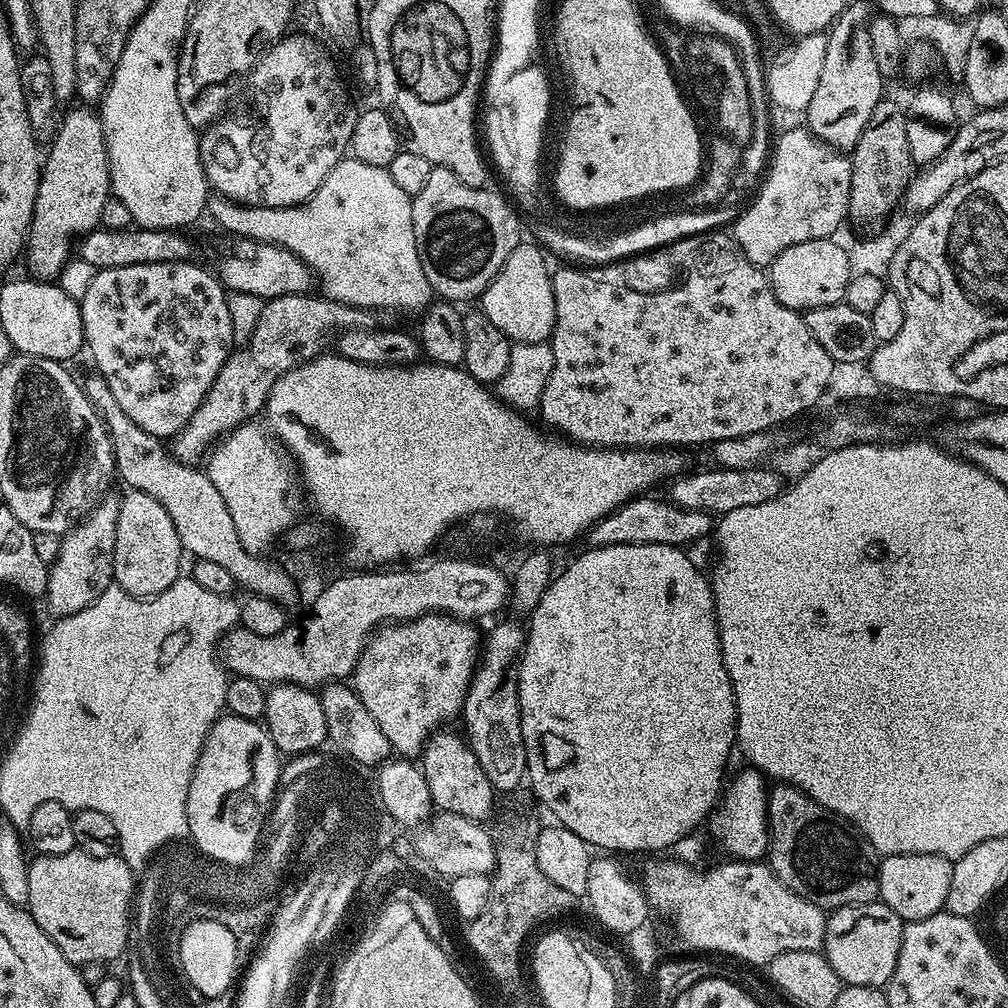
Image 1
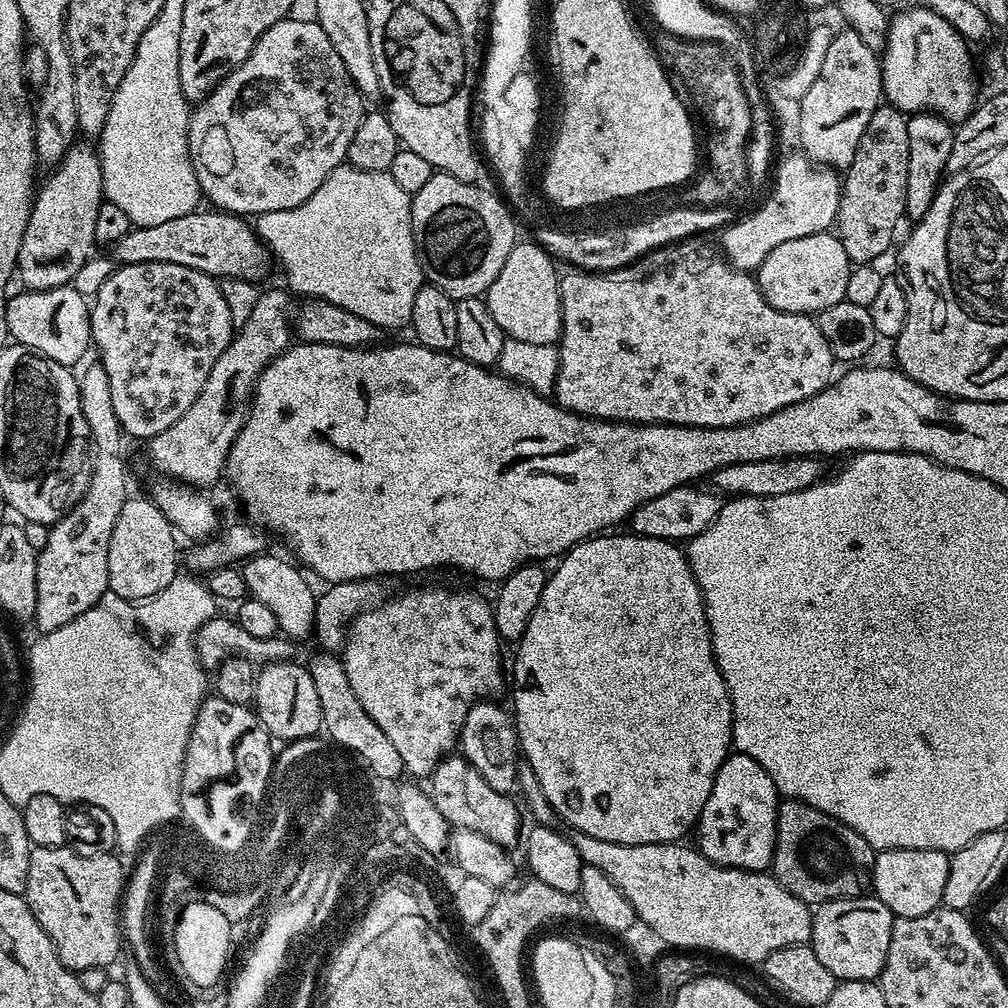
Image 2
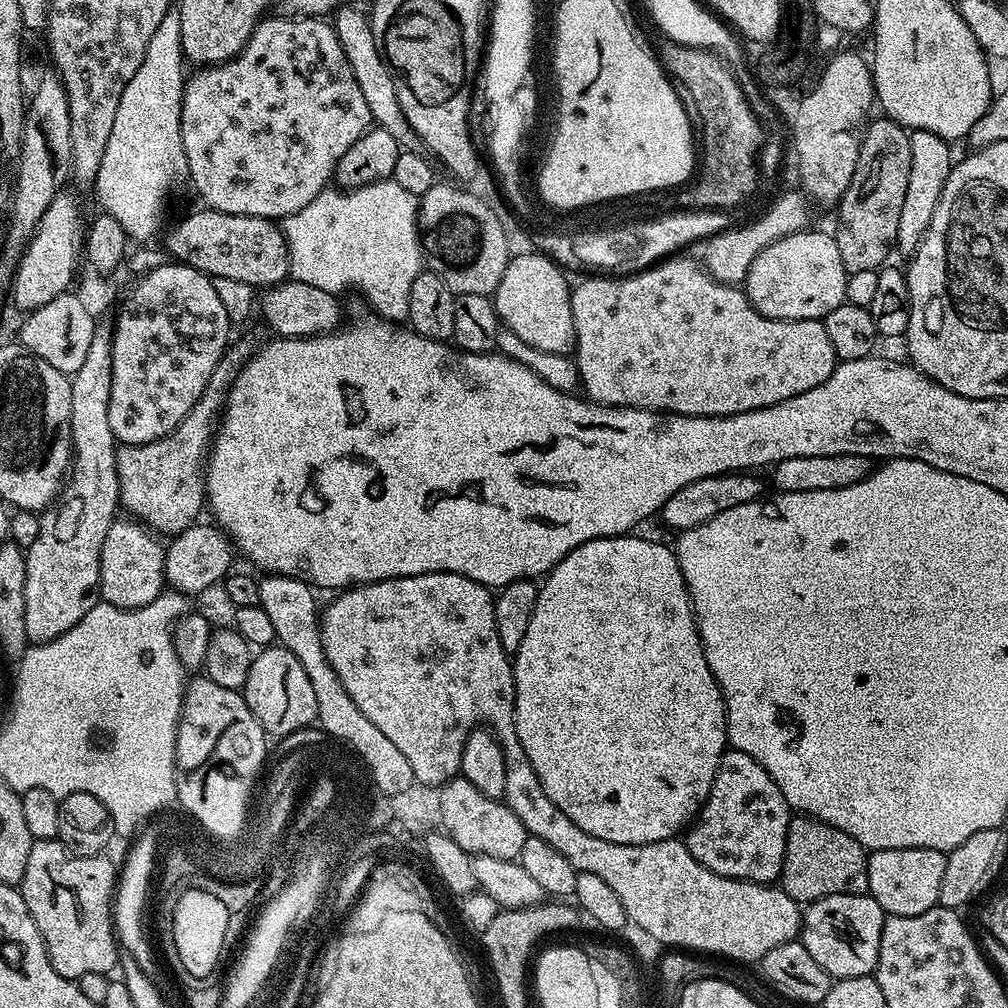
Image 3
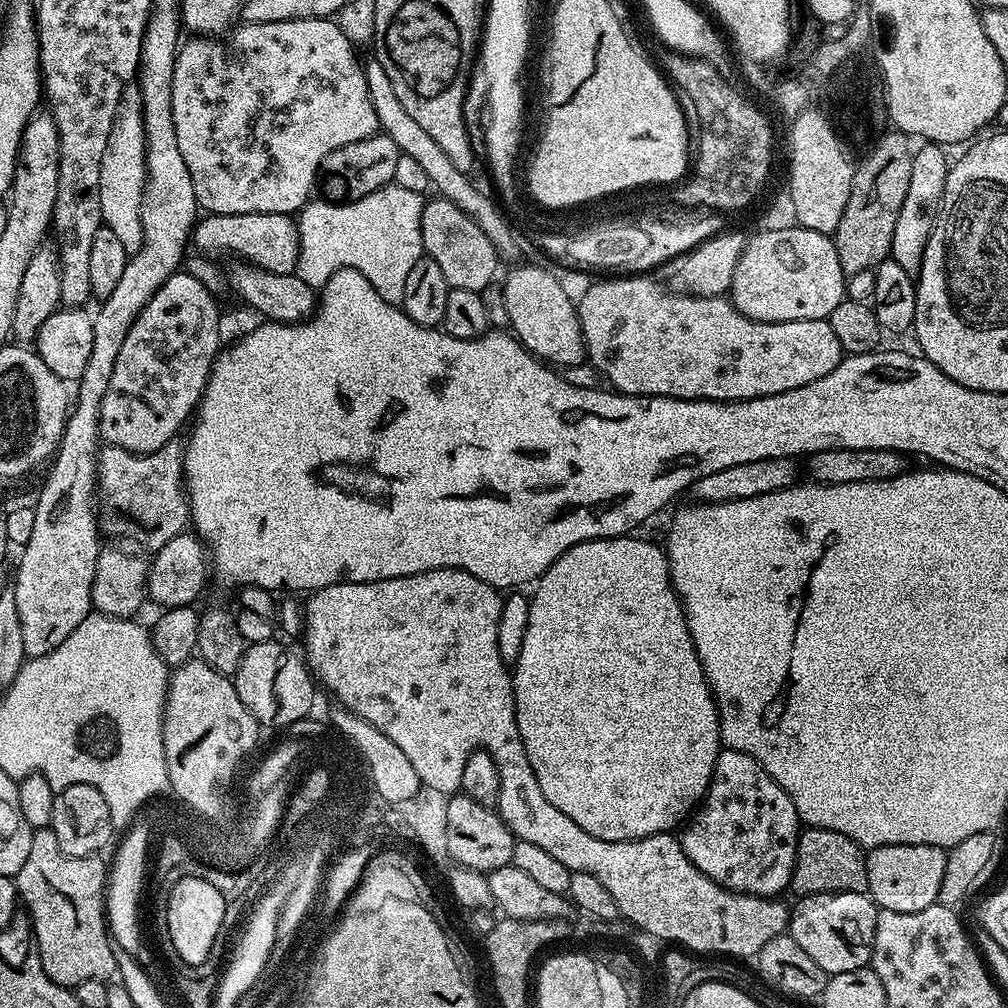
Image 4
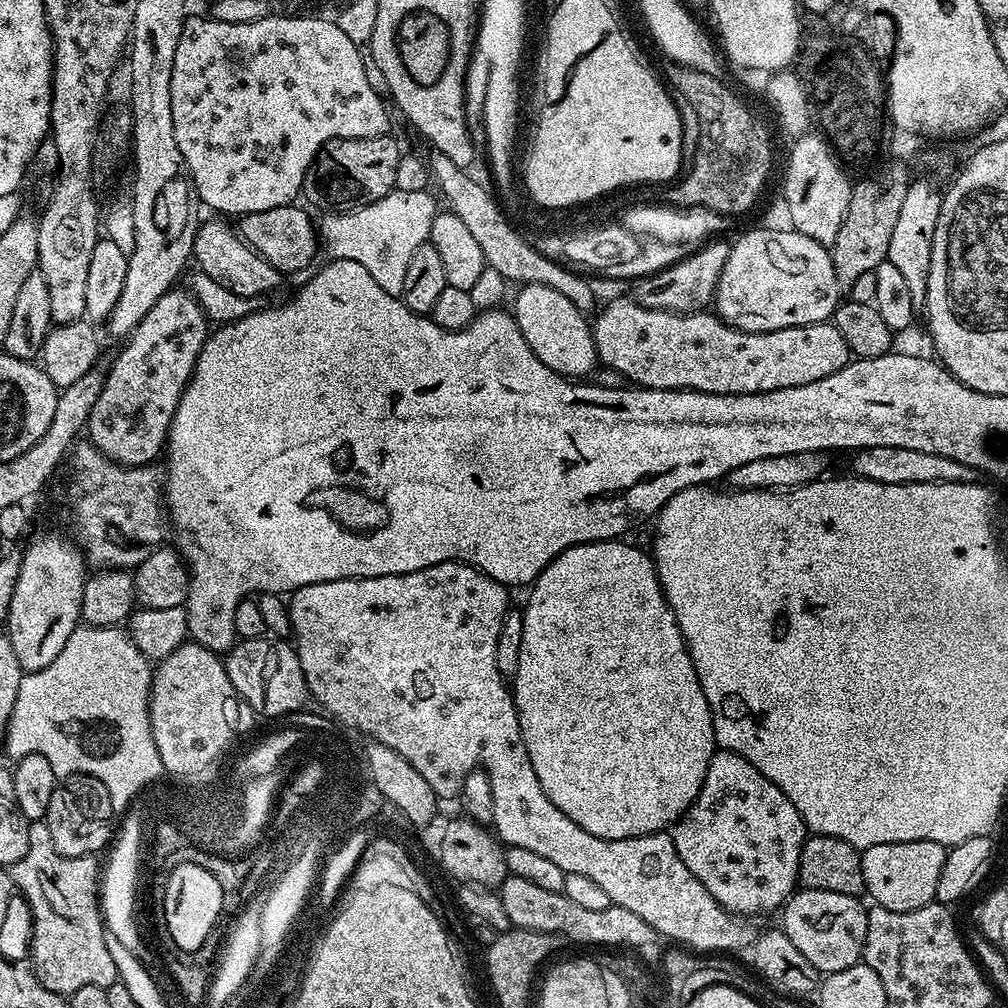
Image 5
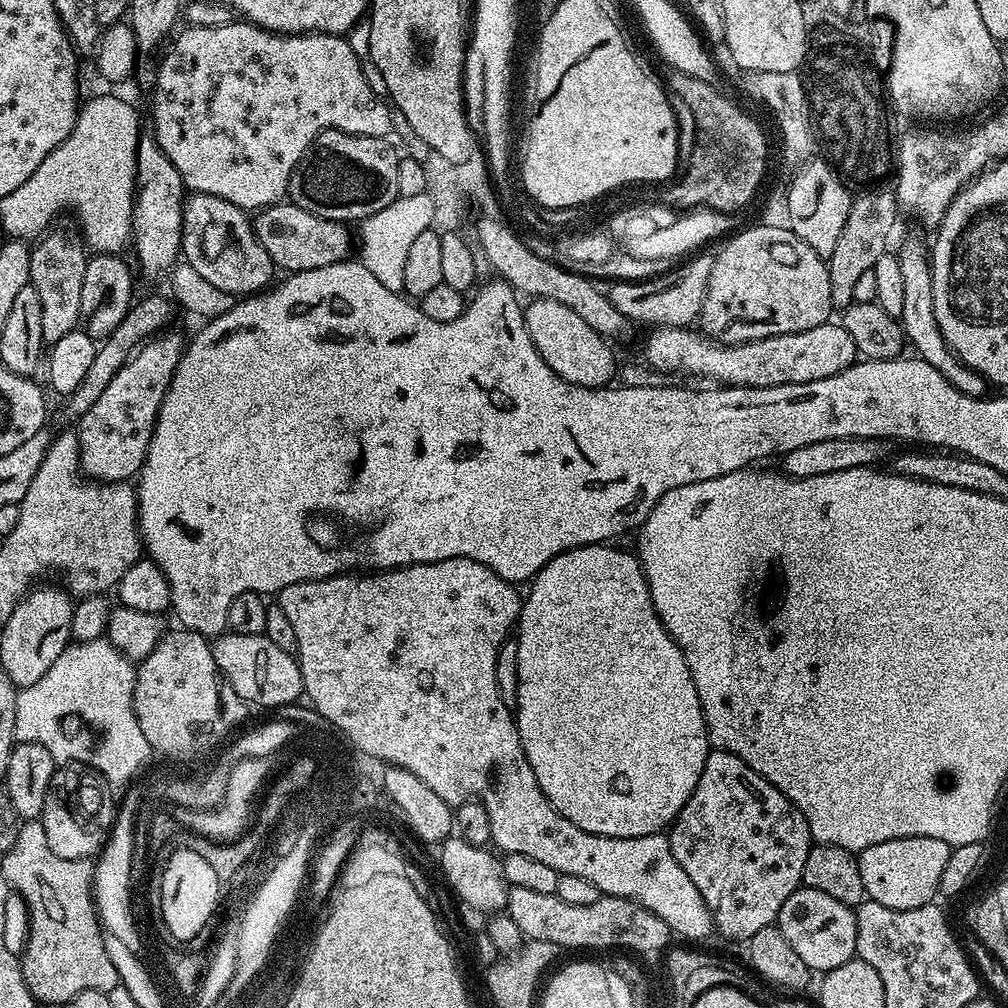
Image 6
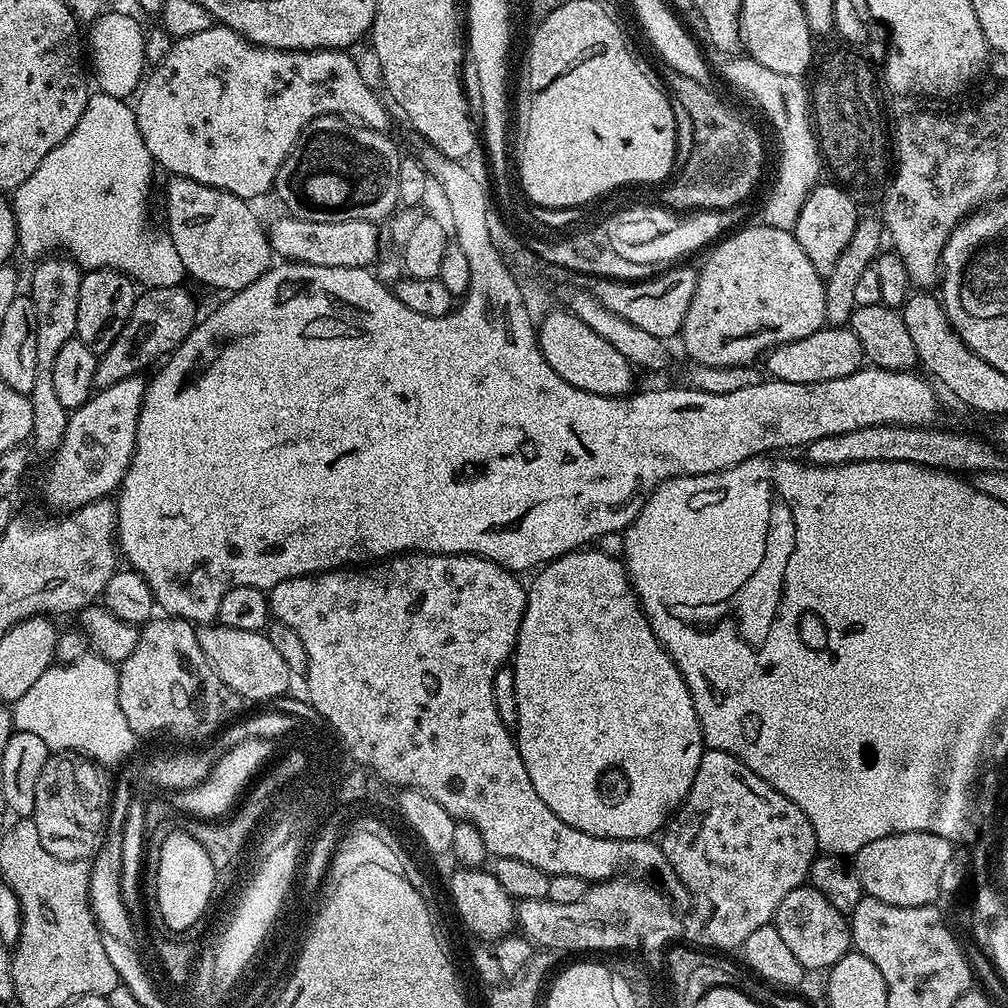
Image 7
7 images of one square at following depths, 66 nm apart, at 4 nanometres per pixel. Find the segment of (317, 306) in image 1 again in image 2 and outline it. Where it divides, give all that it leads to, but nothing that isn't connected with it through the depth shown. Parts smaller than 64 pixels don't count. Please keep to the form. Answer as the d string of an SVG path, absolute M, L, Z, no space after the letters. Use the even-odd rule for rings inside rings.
M272 288L253 302L248 317L241 324L239 321L226 350L222 350L218 362L214 362L206 378L206 386L202 386L202 394L194 398L194 406L190 406L190 410L170 426L170 430L147 441L148 460L164 475L161 477L171 478L193 490L208 490L204 488L212 488L222 480L228 452L248 421L257 378L274 358L290 347L290 316L288 320L284 313L288 308L289 293L284 292Z

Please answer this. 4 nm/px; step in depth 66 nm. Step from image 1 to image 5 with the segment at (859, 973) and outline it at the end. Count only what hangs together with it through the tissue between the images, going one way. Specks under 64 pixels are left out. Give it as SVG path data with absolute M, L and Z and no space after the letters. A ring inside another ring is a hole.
M800 888L788 897L782 909L784 924L782 931L794 946L798 946L798 951L816 967L817 973L827 974L846 970L850 966L861 963L864 955L864 943L866 942L866 918L868 908L860 905L861 901L854 896L846 894L834 894L830 890L810 890Z

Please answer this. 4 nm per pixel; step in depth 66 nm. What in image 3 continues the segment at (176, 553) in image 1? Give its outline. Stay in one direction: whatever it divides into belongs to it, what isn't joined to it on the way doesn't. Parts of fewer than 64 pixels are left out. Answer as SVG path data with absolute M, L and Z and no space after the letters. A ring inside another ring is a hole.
M135 518L113 520L102 542L99 599L103 603L119 608L141 608L154 602L154 598L158 598L166 588L164 549L161 537L139 520Z

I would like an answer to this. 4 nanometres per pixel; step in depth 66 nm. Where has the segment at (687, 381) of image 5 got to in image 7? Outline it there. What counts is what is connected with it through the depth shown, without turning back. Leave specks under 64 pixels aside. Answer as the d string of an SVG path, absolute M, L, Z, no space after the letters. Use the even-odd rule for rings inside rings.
M825 326L806 338L780 344L767 353L767 360L766 372L771 379L795 384L813 384L830 378L846 378L857 372L865 363L862 342L858 342L858 338L848 326Z

